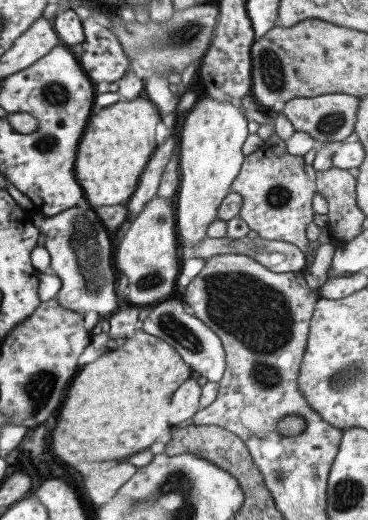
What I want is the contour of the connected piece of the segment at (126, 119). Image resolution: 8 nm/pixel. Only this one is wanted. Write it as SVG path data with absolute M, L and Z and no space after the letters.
M142 96L125 102L116 101L89 115L77 144L73 173L90 208L126 204L129 200L142 168L156 147L154 126L160 120L156 110L150 99Z

